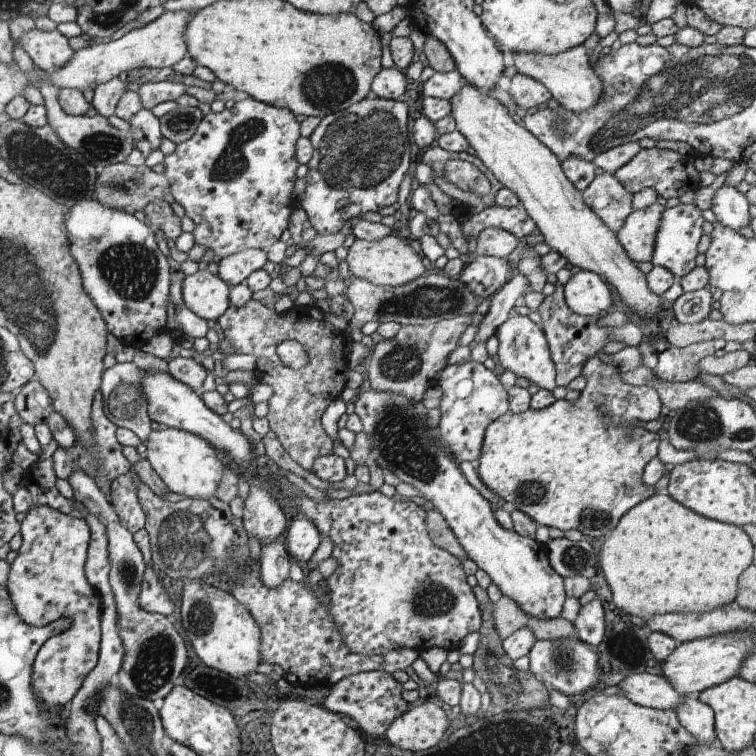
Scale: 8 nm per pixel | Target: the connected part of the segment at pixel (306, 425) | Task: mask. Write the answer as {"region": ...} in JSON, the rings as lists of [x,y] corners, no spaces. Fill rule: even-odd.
{"region":[[[251,299],[244,306],[230,305],[224,315],[217,321],[224,331],[236,353],[253,354],[257,356],[255,372],[260,380],[273,388],[274,394],[268,400],[268,414],[270,430],[278,436],[284,450],[300,465],[303,470],[311,471],[313,464],[319,457],[329,456],[333,452],[333,441],[326,436],[320,426],[320,416],[331,402],[342,394],[344,390],[344,372],[346,372],[346,354],[344,354],[344,334],[326,321],[326,316],[314,306],[294,306],[290,312],[278,314],[274,309],[266,306],[265,300]],[[282,341],[297,341],[310,356],[310,364],[298,371],[284,366],[277,353],[277,346]]]}

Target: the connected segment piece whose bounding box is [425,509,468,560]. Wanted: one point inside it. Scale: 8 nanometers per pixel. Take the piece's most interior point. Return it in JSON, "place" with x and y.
{"place":[439,531]}

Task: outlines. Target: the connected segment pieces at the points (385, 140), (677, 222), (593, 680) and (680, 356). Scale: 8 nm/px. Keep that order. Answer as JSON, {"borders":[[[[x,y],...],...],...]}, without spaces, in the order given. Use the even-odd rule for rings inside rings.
{"borders":[[[[381,97],[363,99],[347,110],[322,118],[309,140],[314,155],[309,162],[306,190],[299,196],[299,204],[307,212],[307,225],[312,225],[318,234],[346,231],[361,214],[378,213],[381,208],[396,204],[400,182],[410,170],[412,158],[408,138],[408,103]]],[[[694,203],[683,204],[673,208],[665,208],[661,227],[656,235],[655,249],[653,252],[652,264],[667,268],[676,280],[680,280],[696,267],[696,256],[698,256],[698,242],[703,234],[704,218],[702,211]]],[[[578,636],[557,640],[538,639],[528,656],[529,672],[542,680],[546,686],[552,686],[565,695],[583,694],[600,681],[598,656],[590,646],[581,642]]],[[[715,339],[695,343],[686,348],[670,347],[665,352],[658,353],[660,367],[657,371],[657,379],[692,381],[699,374],[697,363],[705,357],[714,356],[717,350],[724,349],[725,343],[723,339]]]]}

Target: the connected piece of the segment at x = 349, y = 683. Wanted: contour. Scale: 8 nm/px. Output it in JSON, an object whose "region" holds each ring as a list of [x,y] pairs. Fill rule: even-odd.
{"region":[[[367,671],[342,679],[330,686],[330,694],[323,700],[323,705],[332,712],[354,718],[366,734],[378,736],[384,734],[399,716],[410,710],[410,703],[402,699],[402,685],[392,675],[383,671]]]}

